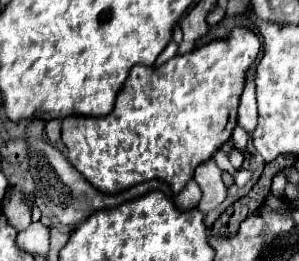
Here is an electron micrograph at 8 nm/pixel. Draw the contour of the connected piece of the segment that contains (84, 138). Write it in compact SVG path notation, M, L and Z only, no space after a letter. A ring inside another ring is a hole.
M243 26L223 40L213 40L163 66L133 66L109 116L63 120L67 160L101 194L119 194L141 182L165 182L177 196L193 178L195 168L231 138L245 72L255 62L261 40Z

